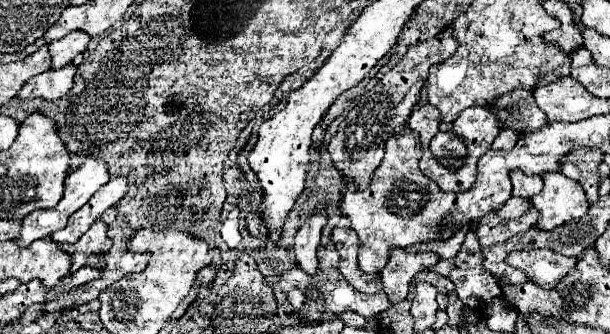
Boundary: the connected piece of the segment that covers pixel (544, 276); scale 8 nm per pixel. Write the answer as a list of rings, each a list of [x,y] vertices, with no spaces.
[[[549,248],[543,250],[517,250],[507,254],[509,264],[515,268],[521,268],[527,278],[535,284],[541,284],[543,288],[555,288],[559,280],[575,268],[577,258],[567,258],[561,254],[555,254]]]

